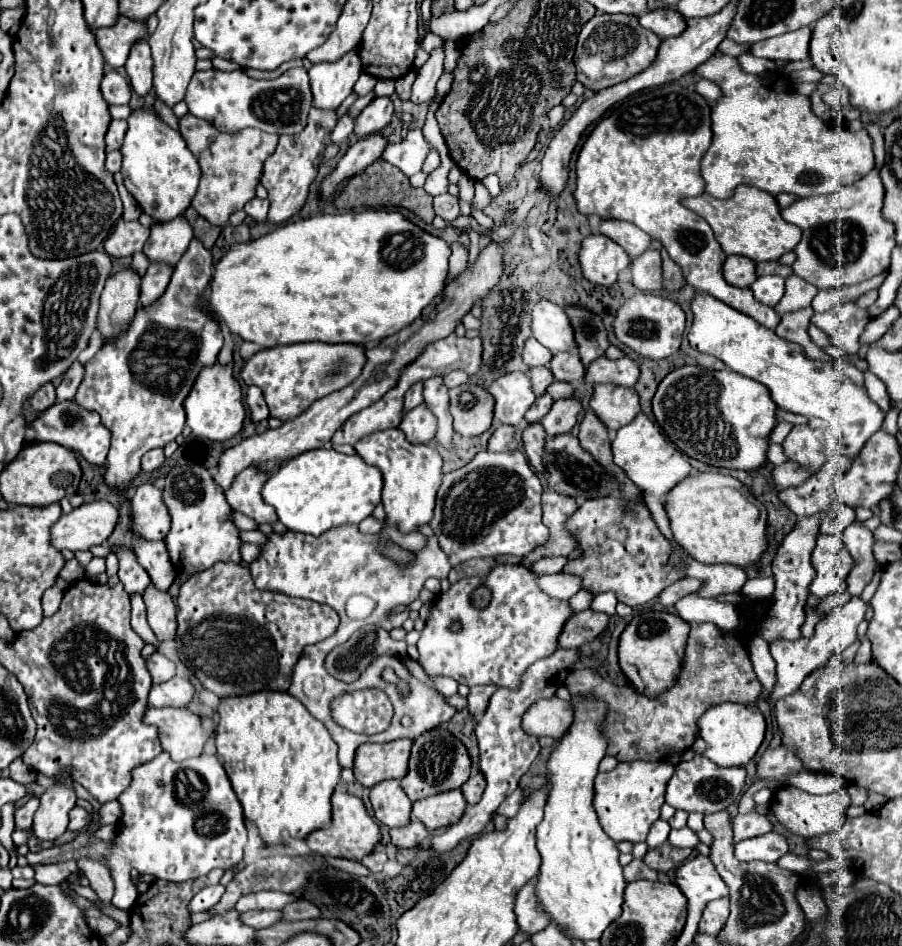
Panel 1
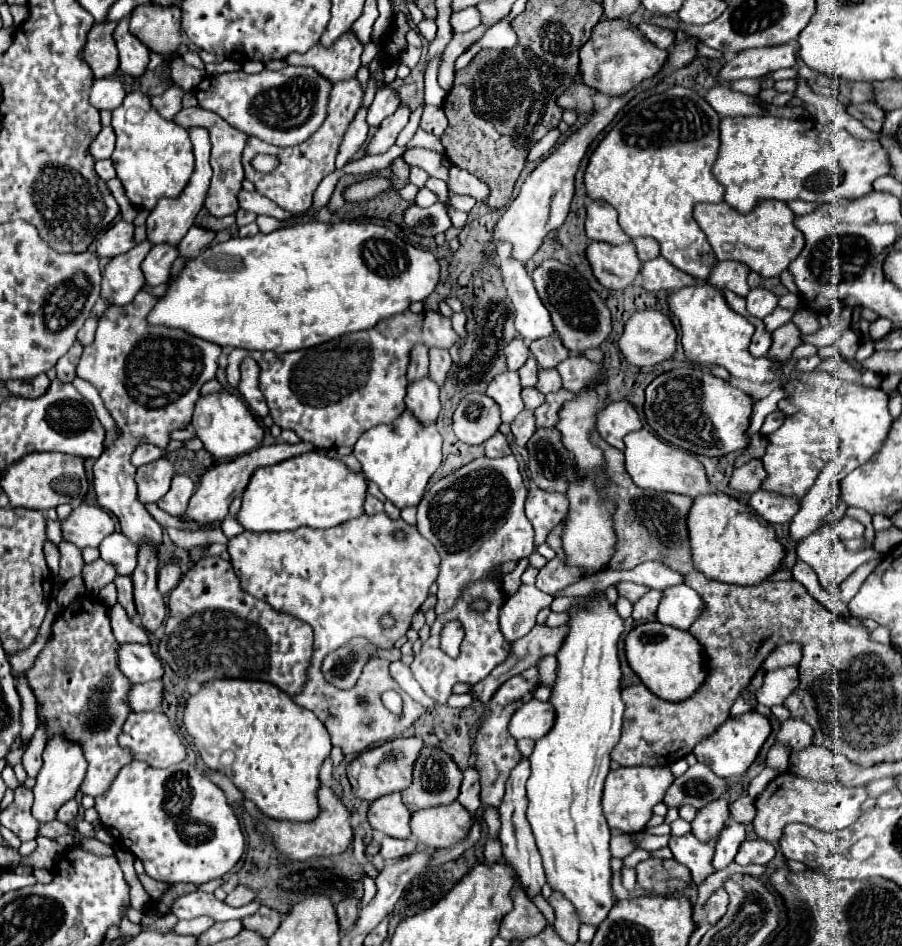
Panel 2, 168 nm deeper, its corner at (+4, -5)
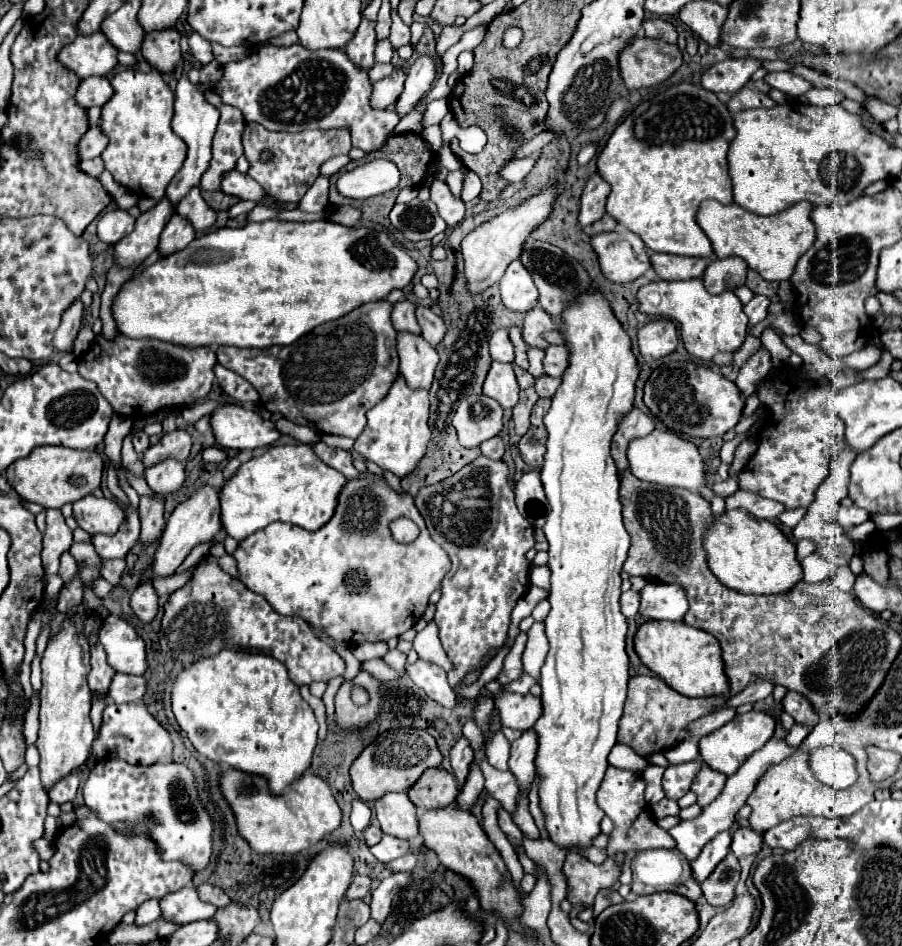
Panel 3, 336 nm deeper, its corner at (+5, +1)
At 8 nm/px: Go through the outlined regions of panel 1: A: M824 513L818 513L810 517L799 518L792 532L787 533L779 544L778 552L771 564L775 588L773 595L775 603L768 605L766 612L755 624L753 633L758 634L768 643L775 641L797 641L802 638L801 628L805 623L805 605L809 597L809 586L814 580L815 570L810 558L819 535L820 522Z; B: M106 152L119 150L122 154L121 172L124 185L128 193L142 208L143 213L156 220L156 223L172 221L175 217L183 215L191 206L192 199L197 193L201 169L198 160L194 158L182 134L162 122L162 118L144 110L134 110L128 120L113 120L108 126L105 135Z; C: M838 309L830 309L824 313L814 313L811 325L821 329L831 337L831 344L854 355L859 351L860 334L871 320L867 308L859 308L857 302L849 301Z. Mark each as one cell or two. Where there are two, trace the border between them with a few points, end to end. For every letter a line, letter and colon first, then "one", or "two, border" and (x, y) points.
A: one
B: two, border (127, 120), (125, 134), (119, 150)
C: one

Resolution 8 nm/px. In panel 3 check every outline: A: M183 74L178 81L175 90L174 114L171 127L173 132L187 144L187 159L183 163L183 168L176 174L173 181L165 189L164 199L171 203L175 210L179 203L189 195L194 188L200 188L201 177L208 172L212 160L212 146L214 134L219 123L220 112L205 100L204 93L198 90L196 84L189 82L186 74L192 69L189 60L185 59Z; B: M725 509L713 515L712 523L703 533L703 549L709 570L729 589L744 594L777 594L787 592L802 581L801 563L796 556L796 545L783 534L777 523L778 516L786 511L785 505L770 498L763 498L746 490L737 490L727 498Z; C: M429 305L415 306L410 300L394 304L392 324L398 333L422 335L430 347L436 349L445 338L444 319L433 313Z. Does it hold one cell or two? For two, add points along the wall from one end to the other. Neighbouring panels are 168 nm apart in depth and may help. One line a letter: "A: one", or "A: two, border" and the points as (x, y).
A: one
B: two, border (726, 509), (742, 508), (755, 517), (776, 522)
C: two, border (416, 306), (416, 320), (422, 334)

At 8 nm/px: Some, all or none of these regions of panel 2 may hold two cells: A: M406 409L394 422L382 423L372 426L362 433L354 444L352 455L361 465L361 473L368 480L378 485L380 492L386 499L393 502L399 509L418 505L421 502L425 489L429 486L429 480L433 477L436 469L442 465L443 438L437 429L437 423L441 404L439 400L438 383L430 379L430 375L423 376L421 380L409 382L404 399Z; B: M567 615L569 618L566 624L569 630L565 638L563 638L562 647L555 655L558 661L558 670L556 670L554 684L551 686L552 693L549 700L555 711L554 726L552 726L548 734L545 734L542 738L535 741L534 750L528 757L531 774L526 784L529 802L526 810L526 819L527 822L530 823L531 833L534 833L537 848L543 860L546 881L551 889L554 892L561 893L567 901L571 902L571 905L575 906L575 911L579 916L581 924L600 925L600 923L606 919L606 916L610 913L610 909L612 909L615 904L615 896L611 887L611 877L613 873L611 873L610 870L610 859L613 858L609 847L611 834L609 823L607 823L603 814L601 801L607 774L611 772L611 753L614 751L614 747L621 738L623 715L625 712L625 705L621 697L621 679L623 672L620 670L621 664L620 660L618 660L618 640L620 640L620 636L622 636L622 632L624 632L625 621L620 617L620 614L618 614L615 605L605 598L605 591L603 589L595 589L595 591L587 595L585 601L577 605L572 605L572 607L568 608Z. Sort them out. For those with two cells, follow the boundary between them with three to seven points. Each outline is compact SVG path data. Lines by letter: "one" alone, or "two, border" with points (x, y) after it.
A: two, border (406, 409), (426, 424), (434, 421)
B: one

